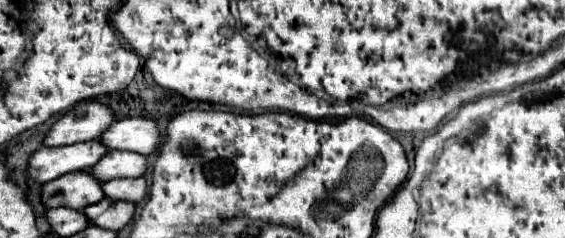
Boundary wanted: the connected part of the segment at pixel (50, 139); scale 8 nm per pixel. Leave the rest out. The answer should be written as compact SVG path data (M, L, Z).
M82 101L52 125L44 145L60 147L98 139L108 125L116 123L116 119L116 113L106 105L100 105L98 101Z

